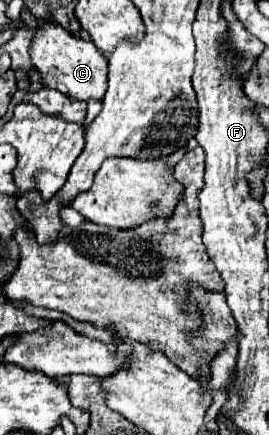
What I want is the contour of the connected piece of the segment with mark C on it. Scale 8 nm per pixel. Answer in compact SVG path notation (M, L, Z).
M44 22L36 30L30 46L30 60L40 72L40 82L44 88L54 88L76 100L102 100L106 92L108 60L96 50L92 42L86 42L80 36L72 36L56 22Z

